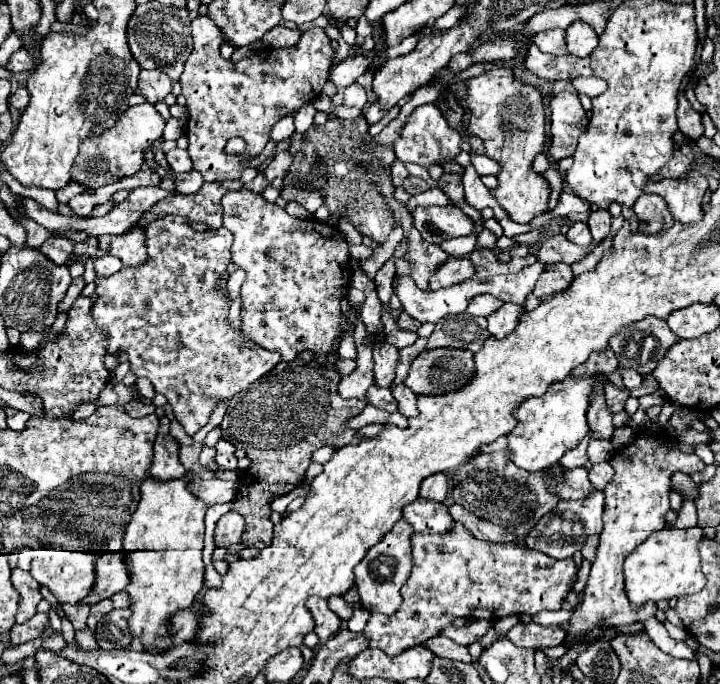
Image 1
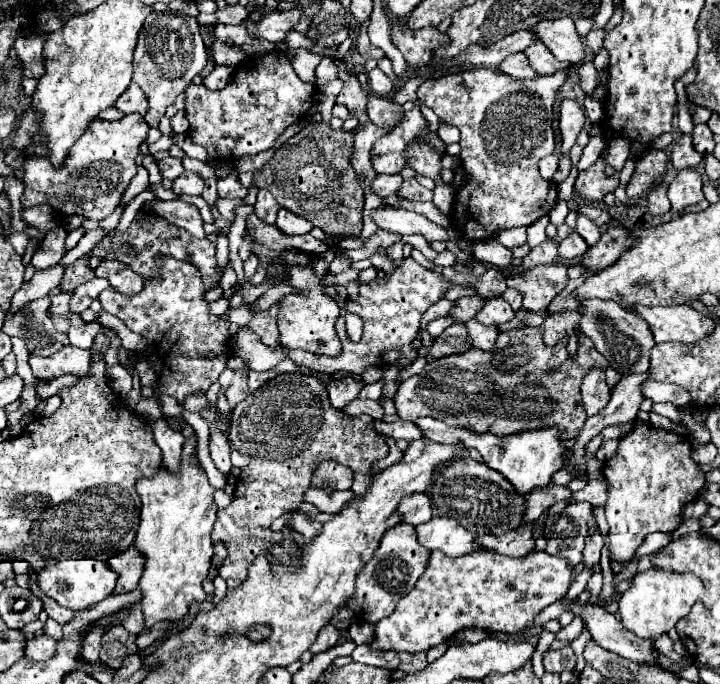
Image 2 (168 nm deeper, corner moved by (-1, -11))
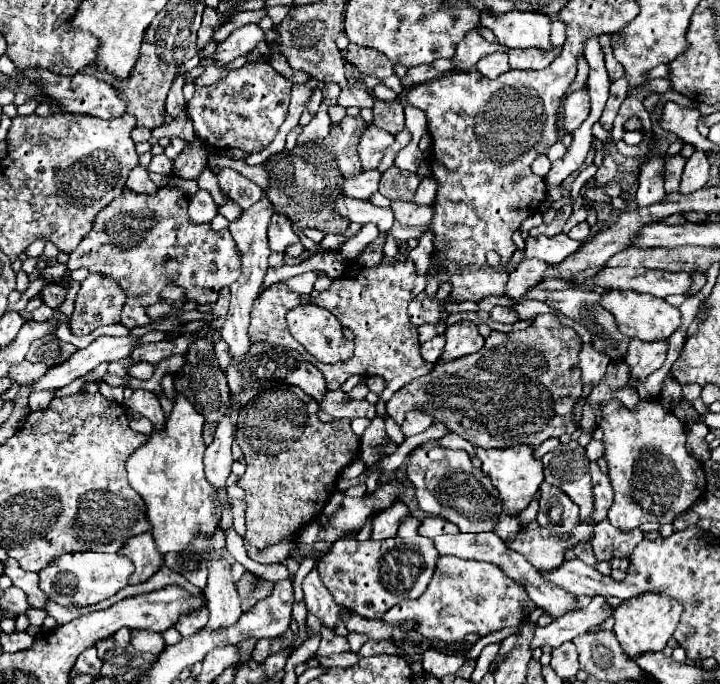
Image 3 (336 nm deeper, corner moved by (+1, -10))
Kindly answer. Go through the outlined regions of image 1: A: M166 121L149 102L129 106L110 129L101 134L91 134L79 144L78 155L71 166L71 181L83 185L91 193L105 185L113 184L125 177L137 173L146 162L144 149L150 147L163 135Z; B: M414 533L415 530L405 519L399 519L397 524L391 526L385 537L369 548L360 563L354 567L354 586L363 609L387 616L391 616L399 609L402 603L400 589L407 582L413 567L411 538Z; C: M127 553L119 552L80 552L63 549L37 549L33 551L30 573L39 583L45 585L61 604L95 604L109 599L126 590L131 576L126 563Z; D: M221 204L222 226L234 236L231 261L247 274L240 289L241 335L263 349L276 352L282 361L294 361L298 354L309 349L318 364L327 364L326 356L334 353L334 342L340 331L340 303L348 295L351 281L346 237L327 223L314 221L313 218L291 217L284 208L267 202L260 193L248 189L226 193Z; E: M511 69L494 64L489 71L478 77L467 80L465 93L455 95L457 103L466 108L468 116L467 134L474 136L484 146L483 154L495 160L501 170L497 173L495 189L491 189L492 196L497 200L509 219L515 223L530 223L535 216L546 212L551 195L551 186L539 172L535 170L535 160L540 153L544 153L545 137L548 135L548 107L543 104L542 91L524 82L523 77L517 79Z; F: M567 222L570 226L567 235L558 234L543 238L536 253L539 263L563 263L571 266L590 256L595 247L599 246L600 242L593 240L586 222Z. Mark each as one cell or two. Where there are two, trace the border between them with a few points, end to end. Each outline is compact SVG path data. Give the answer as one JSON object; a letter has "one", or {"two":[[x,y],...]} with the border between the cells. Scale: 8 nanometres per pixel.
{"A":"one","B":"one","C":{"two":[[95,554],[94,586],[82,601]]},"D":"one","E":"one","F":{"two":[[564,236],[583,247],[593,241]]}}

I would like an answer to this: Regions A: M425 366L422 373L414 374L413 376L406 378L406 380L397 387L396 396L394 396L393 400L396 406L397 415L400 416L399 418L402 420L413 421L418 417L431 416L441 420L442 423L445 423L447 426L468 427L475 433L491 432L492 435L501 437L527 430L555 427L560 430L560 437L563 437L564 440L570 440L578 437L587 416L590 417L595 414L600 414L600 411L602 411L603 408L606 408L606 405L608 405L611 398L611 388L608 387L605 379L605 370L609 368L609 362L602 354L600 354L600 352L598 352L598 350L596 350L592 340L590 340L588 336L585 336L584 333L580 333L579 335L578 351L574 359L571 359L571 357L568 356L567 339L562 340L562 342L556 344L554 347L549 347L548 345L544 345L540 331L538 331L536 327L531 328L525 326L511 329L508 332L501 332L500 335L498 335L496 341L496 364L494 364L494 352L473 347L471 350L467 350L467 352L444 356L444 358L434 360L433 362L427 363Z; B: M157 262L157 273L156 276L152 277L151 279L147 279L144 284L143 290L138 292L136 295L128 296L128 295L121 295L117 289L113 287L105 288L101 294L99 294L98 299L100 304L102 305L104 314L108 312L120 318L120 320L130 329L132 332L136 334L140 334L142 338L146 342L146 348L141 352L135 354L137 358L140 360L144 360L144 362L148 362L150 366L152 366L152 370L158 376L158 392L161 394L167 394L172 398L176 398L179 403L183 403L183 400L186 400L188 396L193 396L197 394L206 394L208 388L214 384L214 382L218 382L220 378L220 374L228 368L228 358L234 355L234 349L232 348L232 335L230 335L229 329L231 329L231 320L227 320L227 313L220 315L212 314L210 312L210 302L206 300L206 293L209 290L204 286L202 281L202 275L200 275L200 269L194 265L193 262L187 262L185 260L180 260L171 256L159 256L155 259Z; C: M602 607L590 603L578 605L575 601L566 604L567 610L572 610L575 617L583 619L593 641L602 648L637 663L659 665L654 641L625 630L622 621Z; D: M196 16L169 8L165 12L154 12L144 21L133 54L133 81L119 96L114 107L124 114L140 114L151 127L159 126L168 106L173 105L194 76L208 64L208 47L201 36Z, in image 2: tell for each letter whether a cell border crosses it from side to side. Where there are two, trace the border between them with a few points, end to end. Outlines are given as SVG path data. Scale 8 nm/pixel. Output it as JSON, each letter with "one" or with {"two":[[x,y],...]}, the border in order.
{"A":{"two":[[604,370],[599,367],[593,367],[580,384],[580,399],[587,415]]},"B":"one","C":"one","D":{"two":[[132,81],[147,97],[148,106],[144,116]]}}

